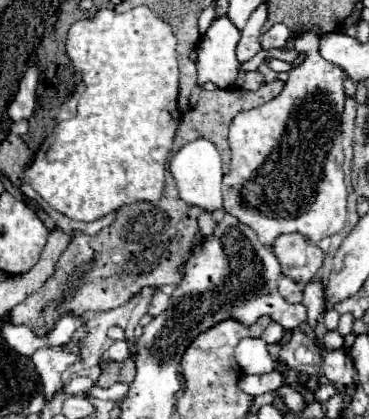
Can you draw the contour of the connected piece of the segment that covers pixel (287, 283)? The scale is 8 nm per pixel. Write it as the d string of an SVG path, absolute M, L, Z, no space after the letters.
M280 277L280 295L290 301L290 303L300 303L302 301L302 291L304 291L304 285L300 283L294 283L292 279L288 277Z

